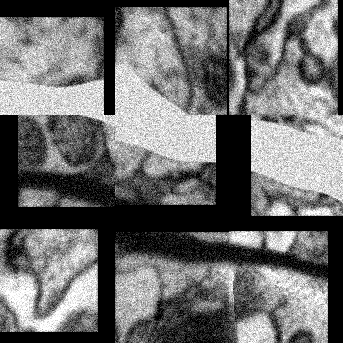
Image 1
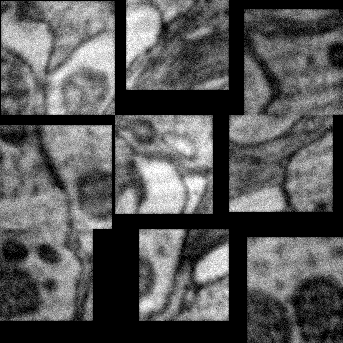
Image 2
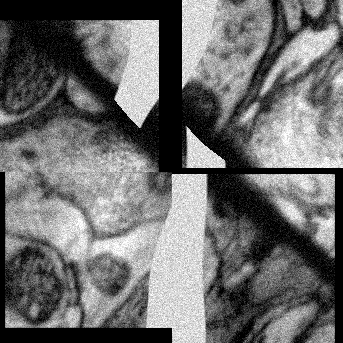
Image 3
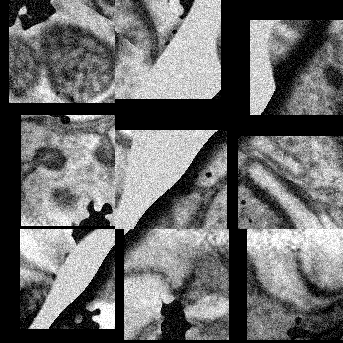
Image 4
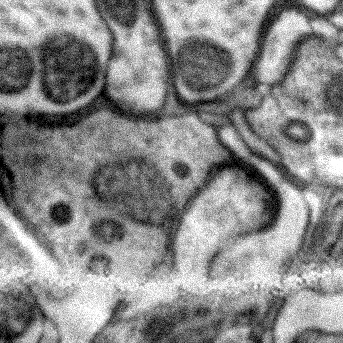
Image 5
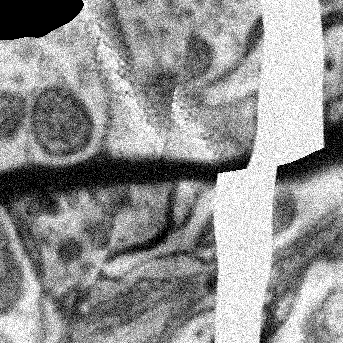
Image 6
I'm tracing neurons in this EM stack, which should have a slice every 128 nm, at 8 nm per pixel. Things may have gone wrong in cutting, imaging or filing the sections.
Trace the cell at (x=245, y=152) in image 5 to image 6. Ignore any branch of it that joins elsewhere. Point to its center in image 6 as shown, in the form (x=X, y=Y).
(x=279, y=209)

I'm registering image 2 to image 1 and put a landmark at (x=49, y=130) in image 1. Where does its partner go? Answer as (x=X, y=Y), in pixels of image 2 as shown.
(x=300, y=318)

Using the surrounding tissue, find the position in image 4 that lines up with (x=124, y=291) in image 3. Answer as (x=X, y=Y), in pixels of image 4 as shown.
(x=134, y=333)

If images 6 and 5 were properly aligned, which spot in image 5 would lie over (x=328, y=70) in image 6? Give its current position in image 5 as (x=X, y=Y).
(x=279, y=63)

